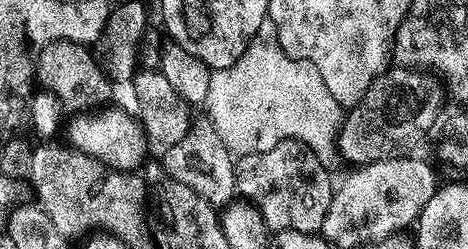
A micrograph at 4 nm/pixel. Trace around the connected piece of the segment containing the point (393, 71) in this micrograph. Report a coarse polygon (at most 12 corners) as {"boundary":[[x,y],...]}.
{"boundary":[[390,66],[348,108],[342,160],[408,156],[447,91]]}

